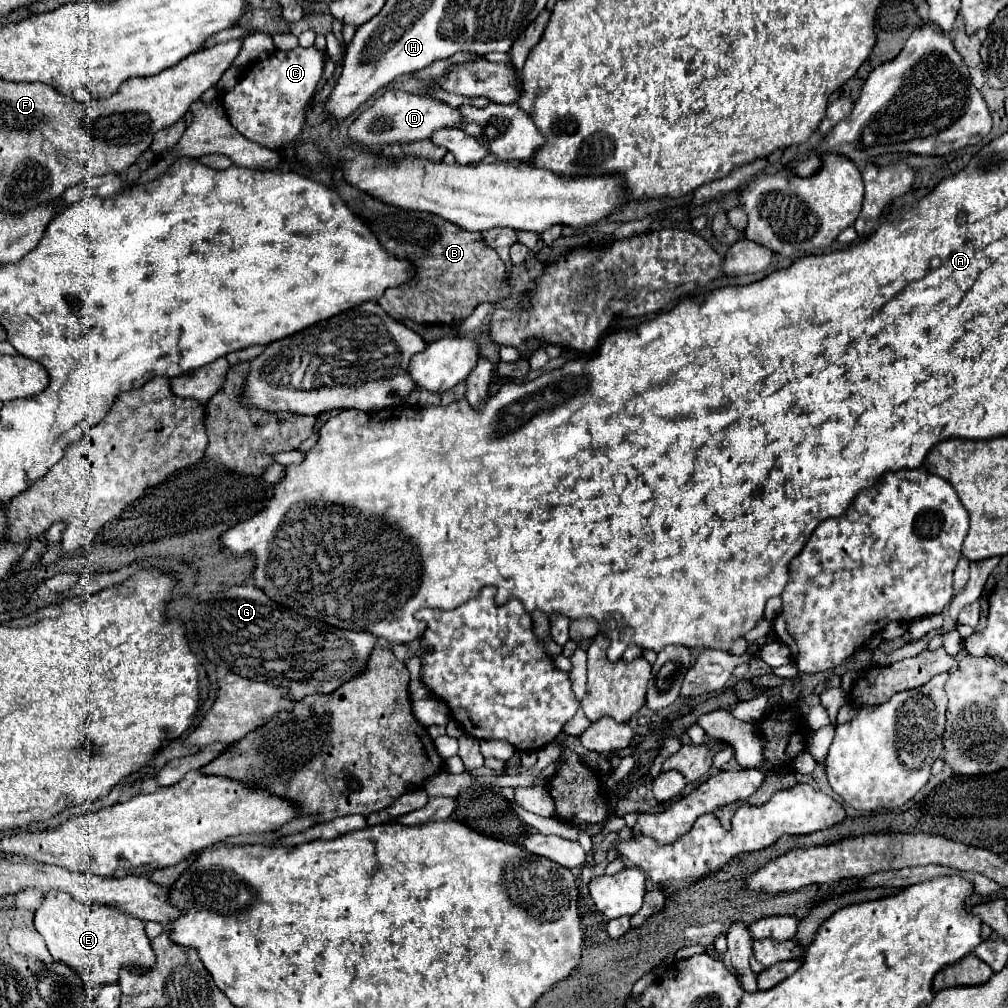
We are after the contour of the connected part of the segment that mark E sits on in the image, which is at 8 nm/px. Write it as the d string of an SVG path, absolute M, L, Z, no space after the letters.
M46 893L36 911L34 925L44 937L50 955L74 969L80 969L90 989L100 989L106 983L118 981L120 967L148 969L156 961L150 939L144 931L144 921L102 905L86 907L80 901L72 901L68 893Z

